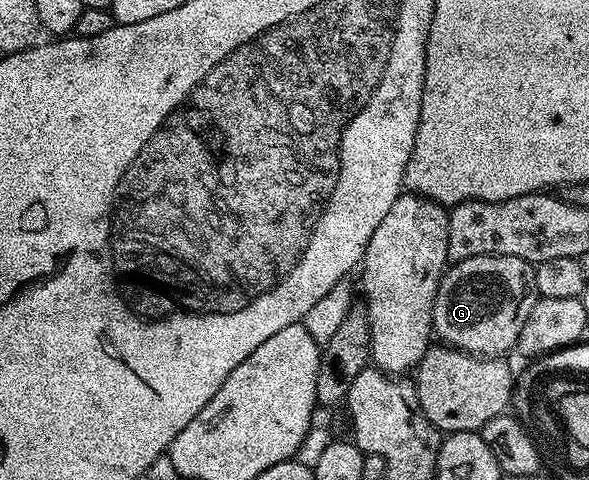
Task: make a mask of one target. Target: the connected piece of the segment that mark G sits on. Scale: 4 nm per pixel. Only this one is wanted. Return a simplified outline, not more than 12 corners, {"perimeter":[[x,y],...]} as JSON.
{"perimeter":[[471,257],[440,278],[443,344],[512,353],[538,299],[533,262]]}

